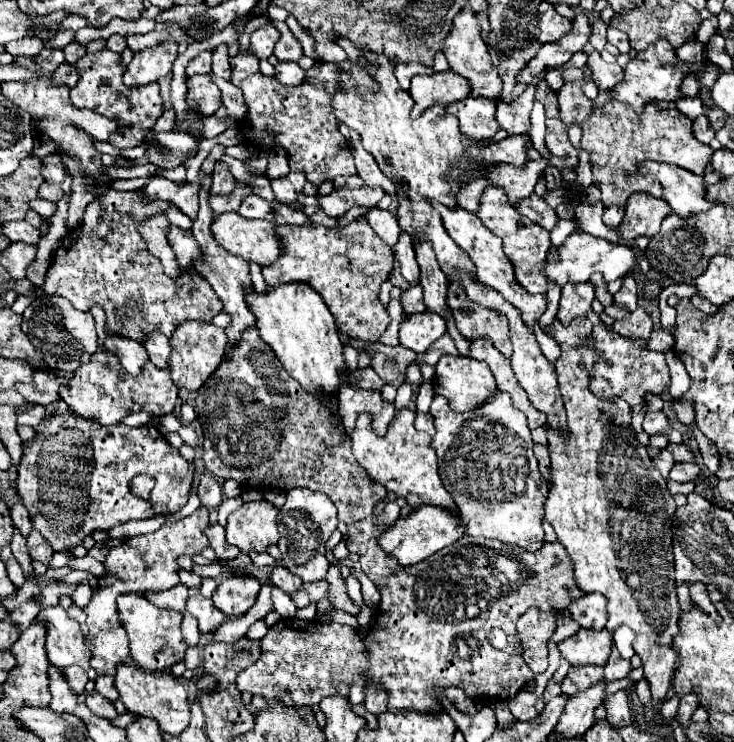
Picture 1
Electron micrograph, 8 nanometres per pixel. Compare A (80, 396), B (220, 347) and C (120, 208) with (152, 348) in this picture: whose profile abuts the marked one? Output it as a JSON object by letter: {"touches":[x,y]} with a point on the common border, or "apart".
{"A":{"touches":[156,365]},"B":{"touches":[169,352]},"C":{"touches":[158,332]}}

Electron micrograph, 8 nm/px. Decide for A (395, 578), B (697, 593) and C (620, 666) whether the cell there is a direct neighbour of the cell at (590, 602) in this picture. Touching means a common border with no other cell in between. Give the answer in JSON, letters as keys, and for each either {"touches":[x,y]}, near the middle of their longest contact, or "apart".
{"A":{"touches":[576,599]},"B":"apart","C":"apart"}

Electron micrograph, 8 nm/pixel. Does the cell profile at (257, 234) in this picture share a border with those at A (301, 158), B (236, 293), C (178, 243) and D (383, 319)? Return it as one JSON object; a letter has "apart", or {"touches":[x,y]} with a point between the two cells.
{"A":"apart","B":{"touches":[223,246]},"C":"apart","D":{"touches":[283,248]}}

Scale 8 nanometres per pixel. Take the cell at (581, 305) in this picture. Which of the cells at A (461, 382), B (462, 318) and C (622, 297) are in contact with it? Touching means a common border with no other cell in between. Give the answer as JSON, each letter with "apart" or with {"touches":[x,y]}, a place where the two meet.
{"A":"apart","B":"apart","C":"apart"}

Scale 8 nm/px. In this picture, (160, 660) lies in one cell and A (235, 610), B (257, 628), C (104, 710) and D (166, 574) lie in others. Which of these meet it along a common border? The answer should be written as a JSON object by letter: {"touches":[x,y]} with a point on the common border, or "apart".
{"A":"apart","B":"apart","C":"apart","D":{"touches":[120,621]}}

